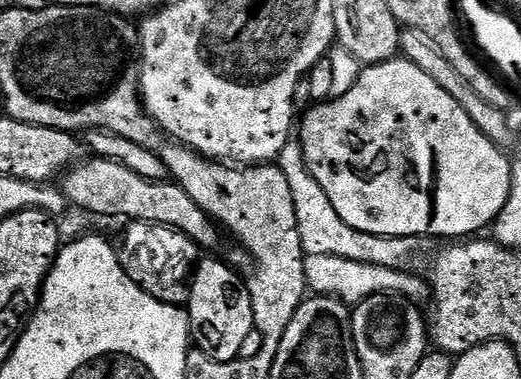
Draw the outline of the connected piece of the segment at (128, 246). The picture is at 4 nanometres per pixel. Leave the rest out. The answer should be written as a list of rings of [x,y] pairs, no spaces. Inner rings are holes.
[[[146,221],[126,224],[125,238],[119,241],[121,265],[131,275],[135,284],[155,299],[177,303],[186,296],[186,286],[181,284],[190,280],[198,264],[199,246],[187,235],[177,229],[168,229],[166,225],[152,225]]]

